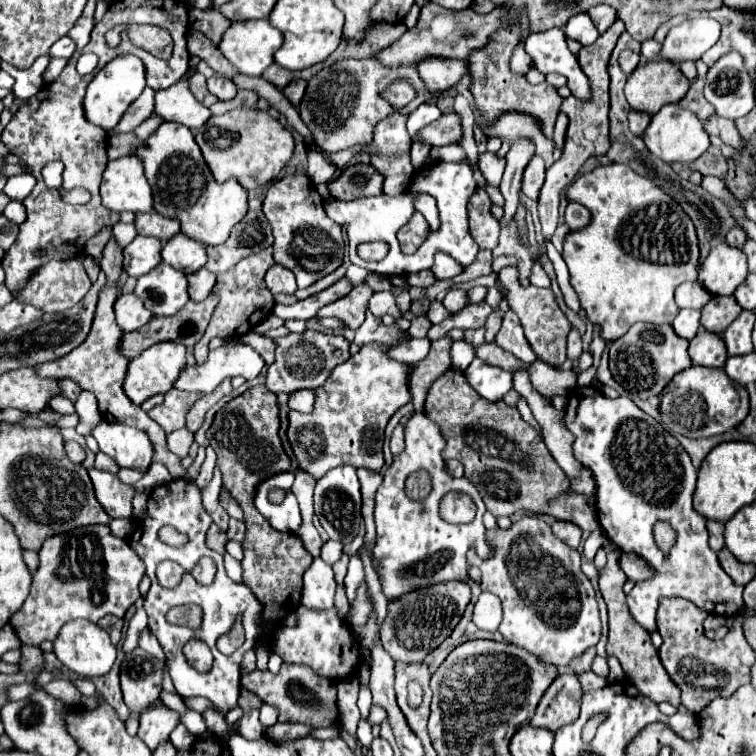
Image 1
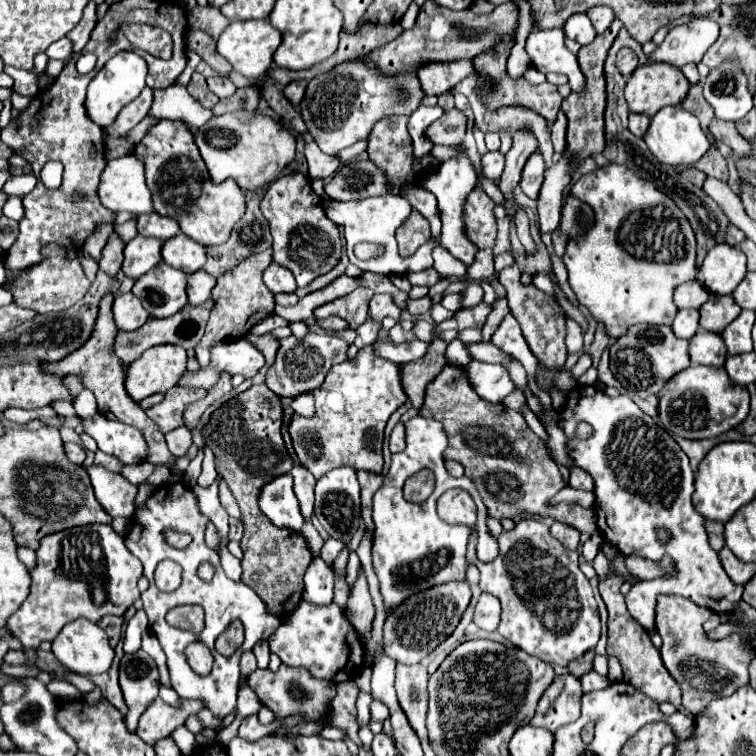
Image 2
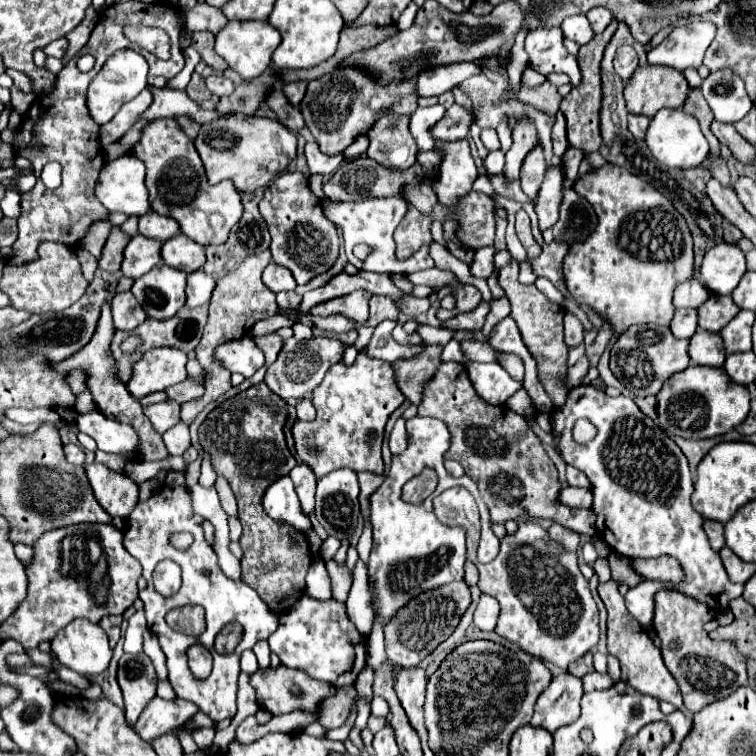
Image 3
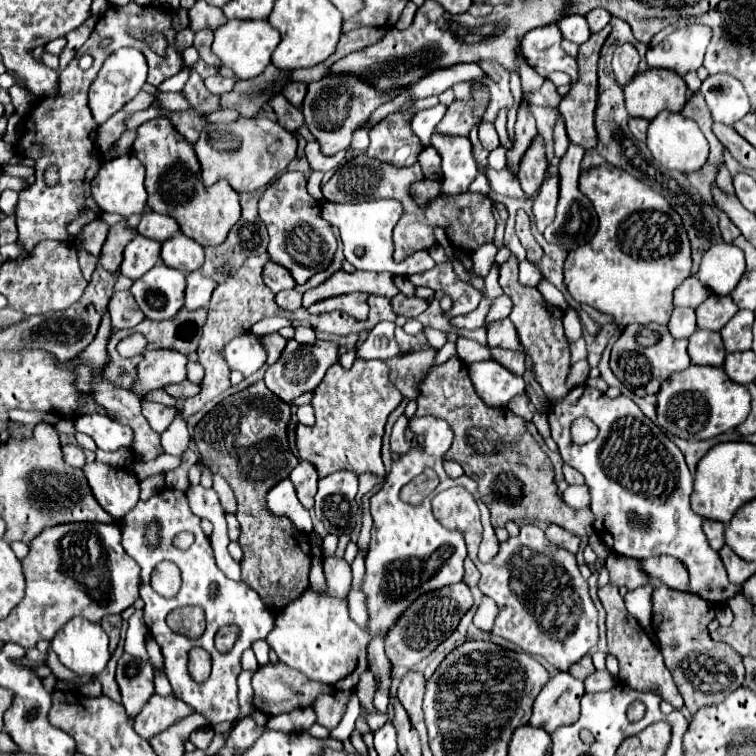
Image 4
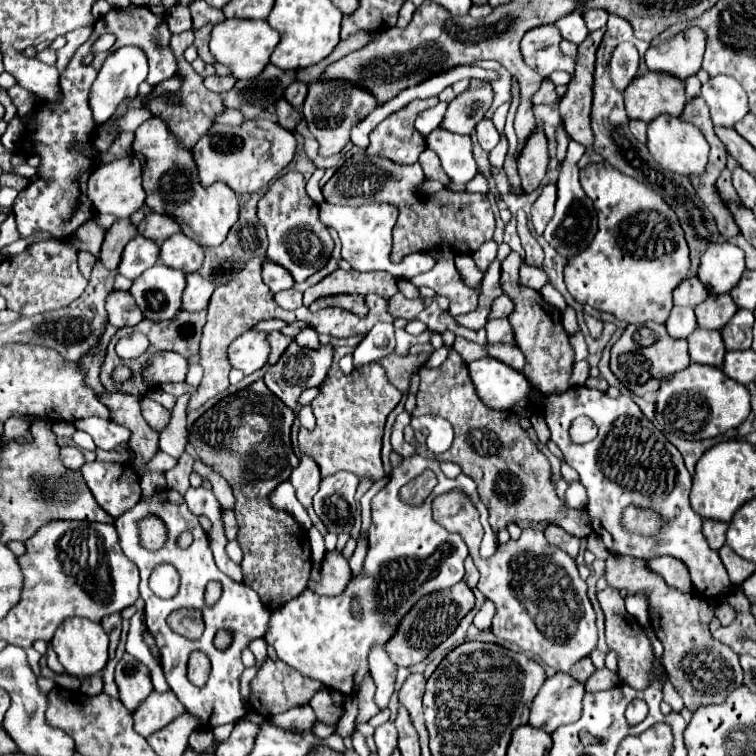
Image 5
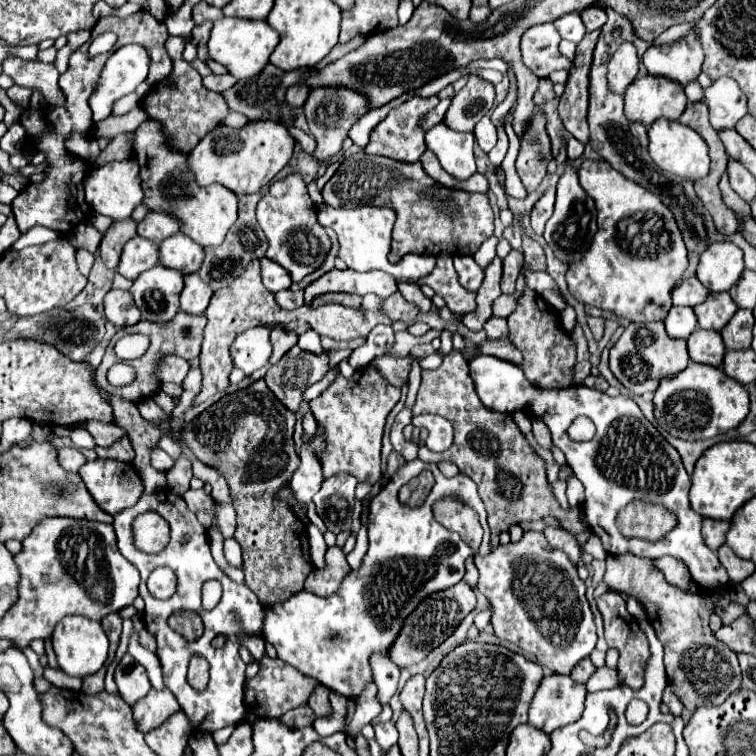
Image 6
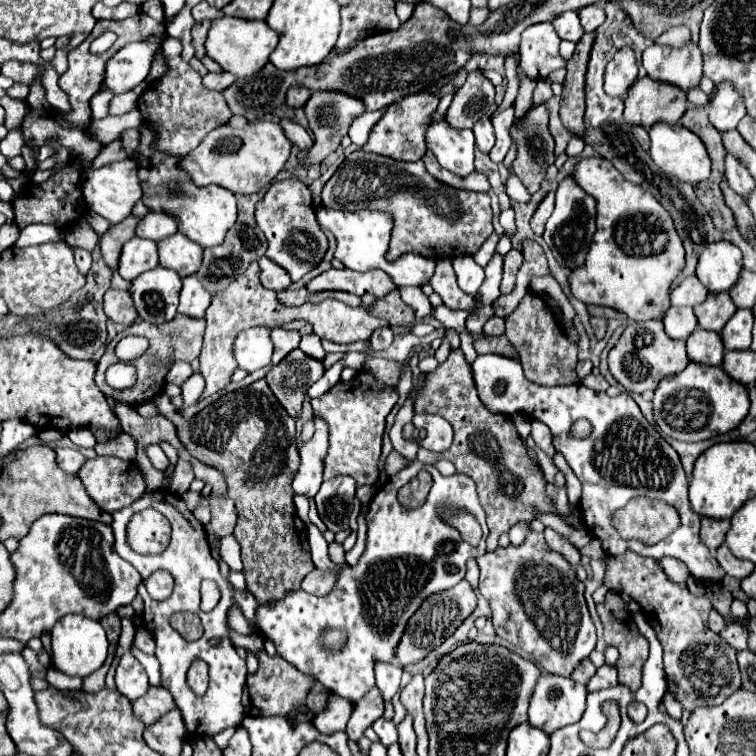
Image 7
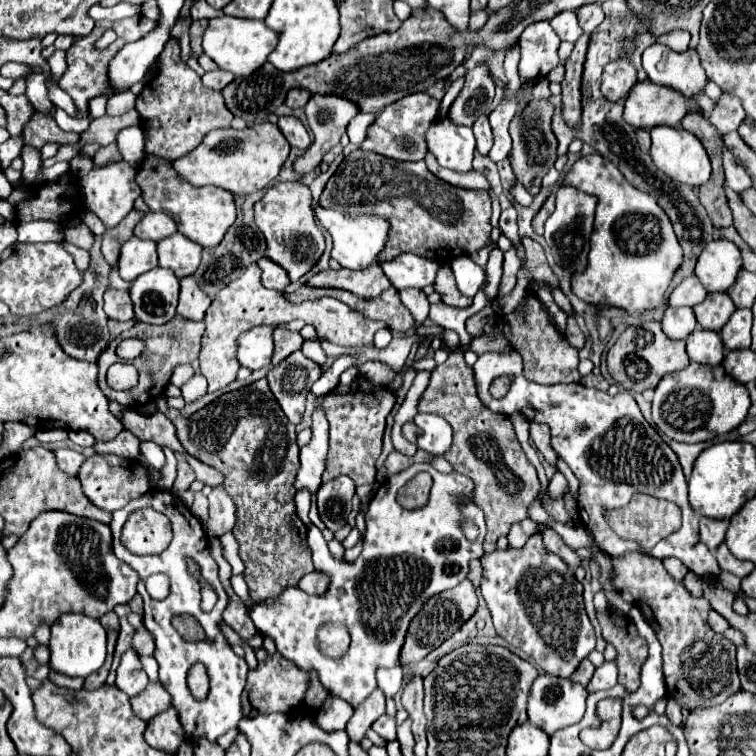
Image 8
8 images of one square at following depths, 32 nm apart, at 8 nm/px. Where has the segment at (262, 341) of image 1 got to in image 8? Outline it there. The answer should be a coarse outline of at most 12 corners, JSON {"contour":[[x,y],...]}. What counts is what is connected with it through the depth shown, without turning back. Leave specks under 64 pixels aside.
{"contour":[[276,328],[272,364],[280,364],[304,342],[298,332]]}

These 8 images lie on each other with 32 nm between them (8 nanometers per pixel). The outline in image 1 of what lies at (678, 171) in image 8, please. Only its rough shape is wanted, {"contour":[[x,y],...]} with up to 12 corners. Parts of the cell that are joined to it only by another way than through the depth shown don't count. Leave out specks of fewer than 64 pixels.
{"contour":[[668,104],[642,140],[664,162],[692,162],[710,146],[696,114]]}

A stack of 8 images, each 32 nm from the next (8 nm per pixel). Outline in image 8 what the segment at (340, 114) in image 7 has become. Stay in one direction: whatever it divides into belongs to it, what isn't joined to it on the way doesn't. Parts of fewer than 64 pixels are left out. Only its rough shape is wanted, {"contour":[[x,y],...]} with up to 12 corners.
{"contour":[[314,94],[306,116],[314,142],[296,160],[314,170],[340,142],[360,106],[348,98]]}

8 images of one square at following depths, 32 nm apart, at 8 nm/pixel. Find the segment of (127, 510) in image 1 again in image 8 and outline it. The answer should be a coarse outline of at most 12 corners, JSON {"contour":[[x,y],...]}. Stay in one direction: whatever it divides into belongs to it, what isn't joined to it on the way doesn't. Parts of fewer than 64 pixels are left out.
{"contour":[[96,454],[82,464],[84,494],[106,512],[150,490],[138,460]]}

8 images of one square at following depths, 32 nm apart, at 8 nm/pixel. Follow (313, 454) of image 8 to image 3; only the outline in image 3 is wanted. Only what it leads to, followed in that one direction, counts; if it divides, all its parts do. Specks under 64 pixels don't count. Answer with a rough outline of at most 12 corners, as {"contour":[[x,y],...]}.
{"contour":[[306,464],[292,468],[304,514],[312,514],[316,476]]}

